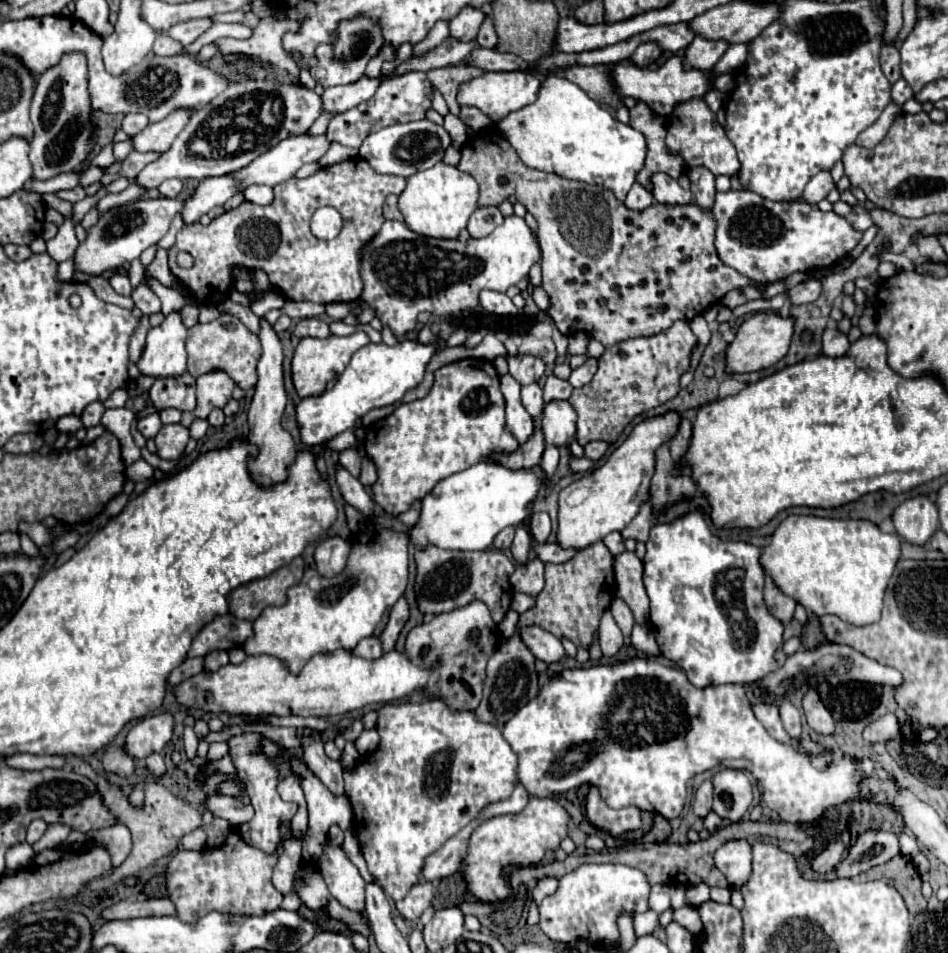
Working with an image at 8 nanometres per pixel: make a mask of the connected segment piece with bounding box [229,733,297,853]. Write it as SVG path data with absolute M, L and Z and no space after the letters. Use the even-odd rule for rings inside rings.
M257 733L229 739L229 753L235 753L237 773L245 781L247 795L251 797L251 805L255 809L255 817L247 823L241 823L237 827L237 831L239 831L239 835L243 837L243 841L247 845L257 847L265 853L271 853L271 851L275 851L275 847L279 843L279 821L291 821L297 813L297 805L295 803L285 803L277 795L275 785L279 783L279 773L275 769L275 759L269 759L261 753L259 739L261 739L261 735L257 735ZM247 753L255 753L255 757L247 757Z

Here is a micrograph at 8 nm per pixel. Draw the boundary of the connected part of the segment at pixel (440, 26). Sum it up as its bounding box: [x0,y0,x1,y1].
[413,19,449,53]

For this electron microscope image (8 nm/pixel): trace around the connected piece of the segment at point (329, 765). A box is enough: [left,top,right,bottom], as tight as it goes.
[299,735,343,795]

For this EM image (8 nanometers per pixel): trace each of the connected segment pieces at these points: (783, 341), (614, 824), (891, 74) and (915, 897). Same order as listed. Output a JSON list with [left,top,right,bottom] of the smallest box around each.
[[727,311,795,373],[587,787,641,837],[881,45,901,85],[859,855,927,915]]

